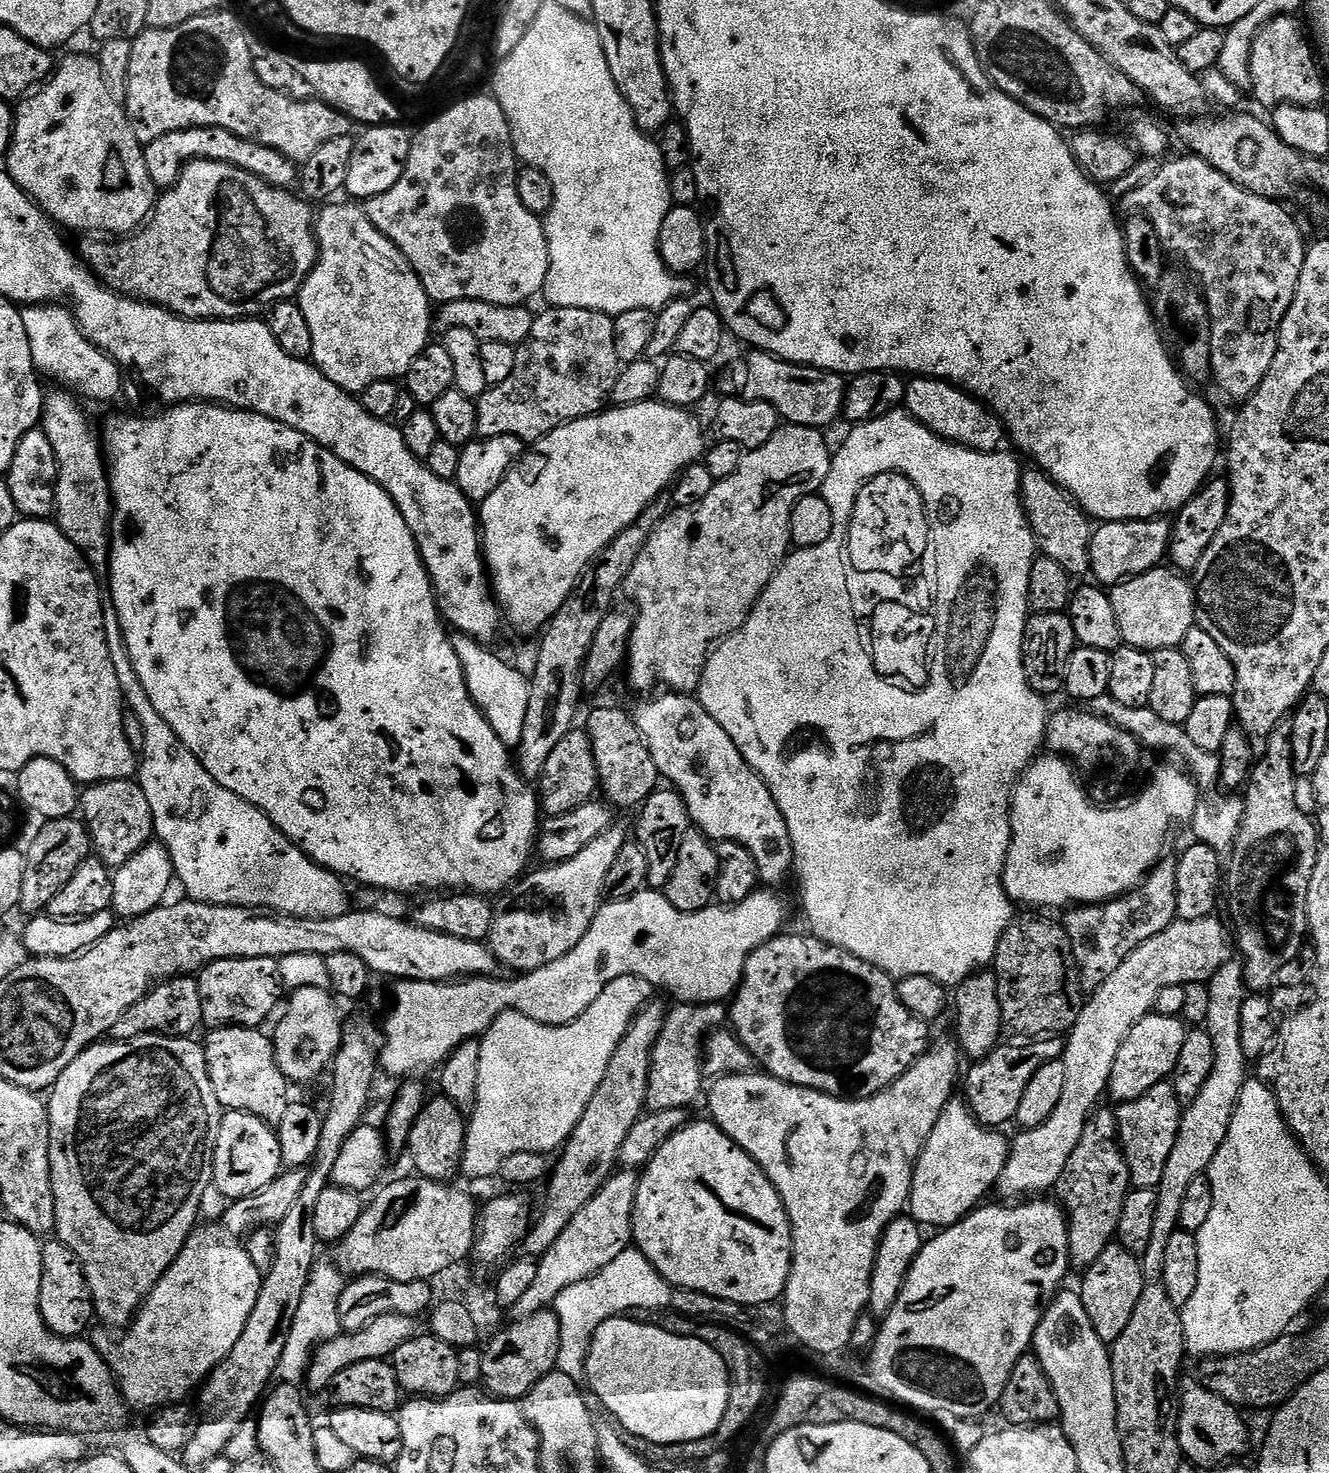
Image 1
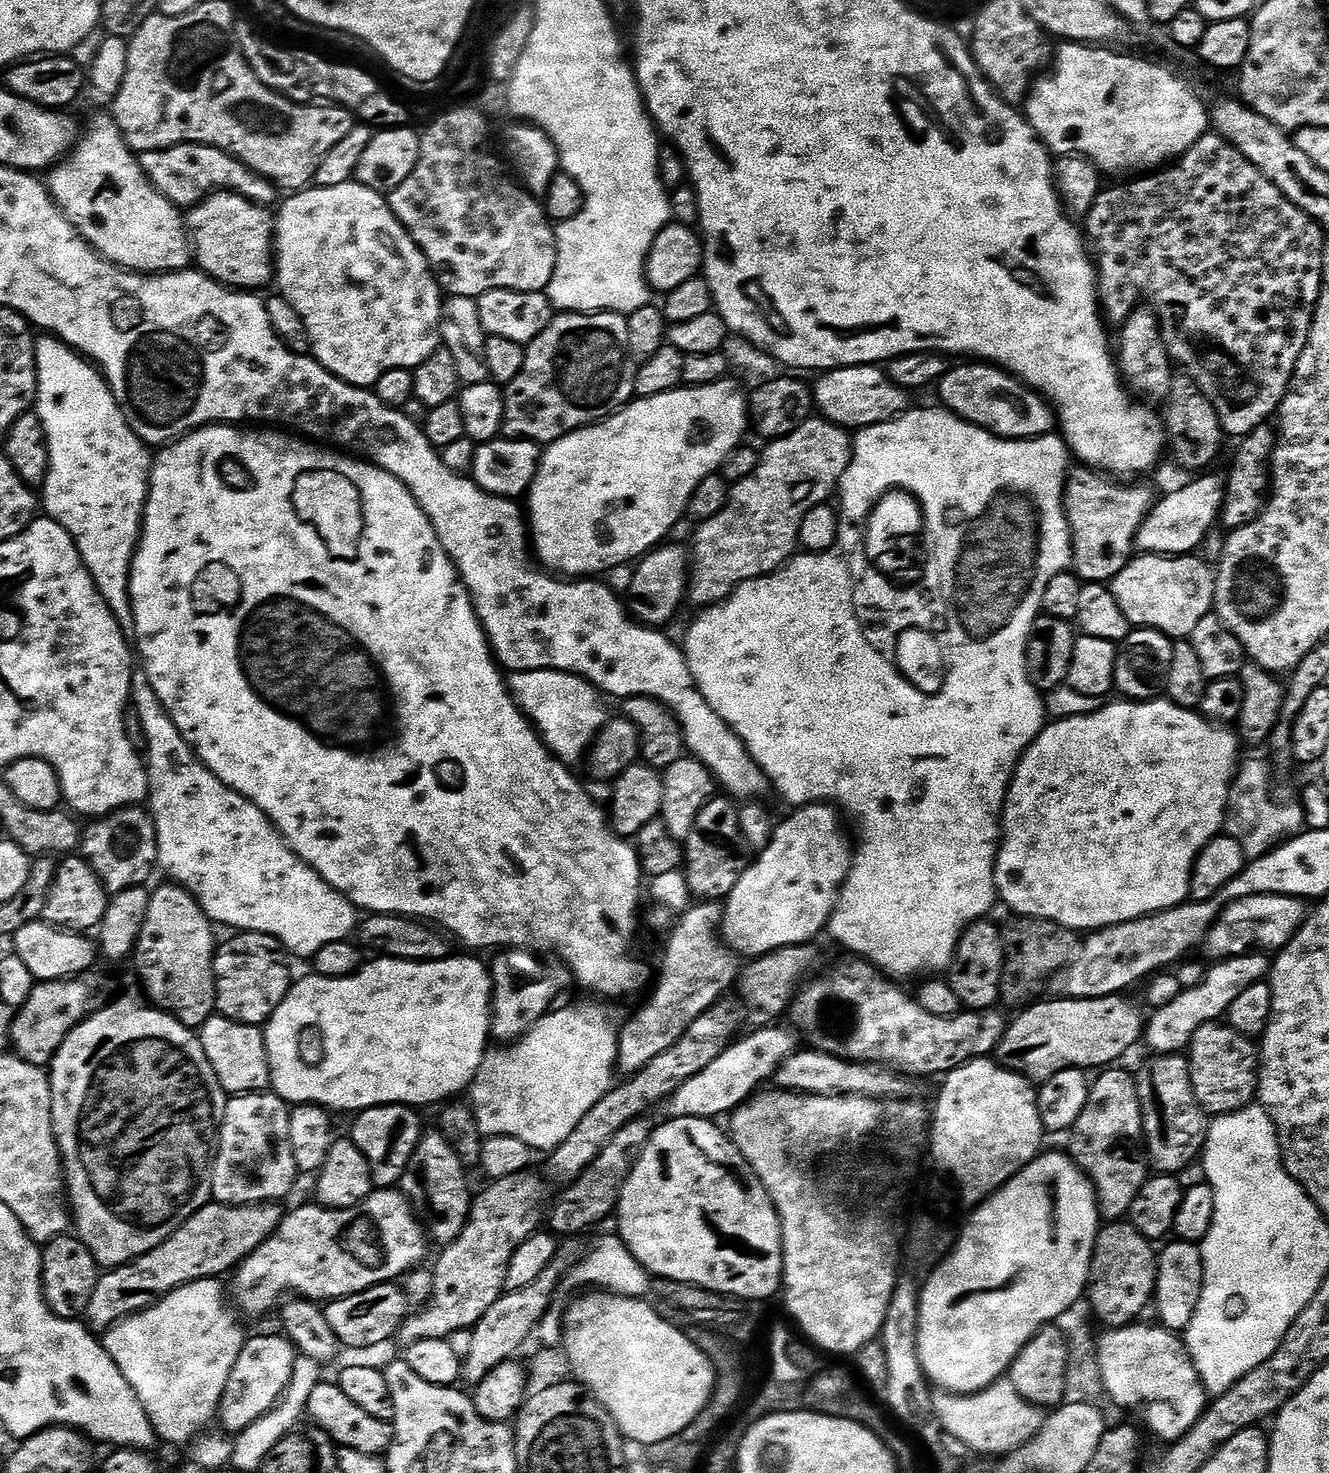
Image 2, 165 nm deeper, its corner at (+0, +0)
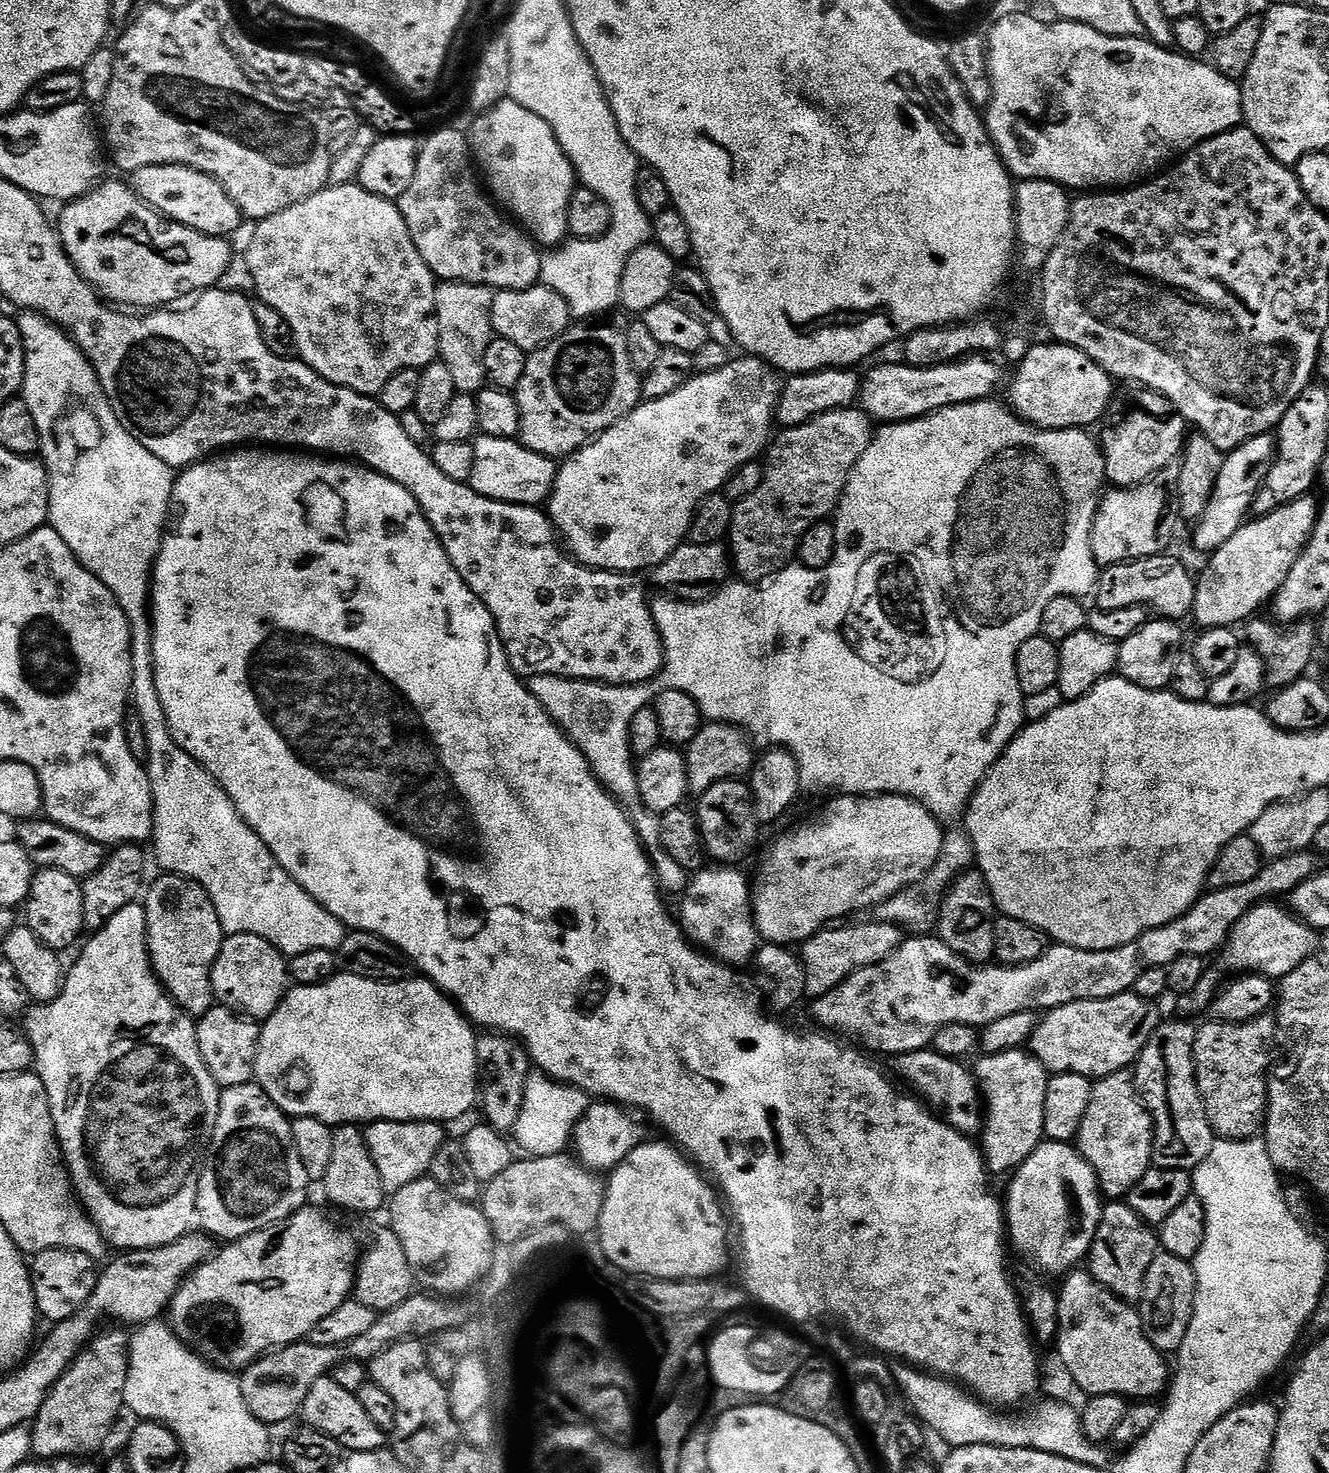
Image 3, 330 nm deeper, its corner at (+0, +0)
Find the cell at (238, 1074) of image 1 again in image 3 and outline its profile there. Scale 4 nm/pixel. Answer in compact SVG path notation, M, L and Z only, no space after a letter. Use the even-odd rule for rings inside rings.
M213 1006L205 1016L196 1020L196 1041L202 1062L206 1062L206 1070L210 1070L214 1082L221 1089L253 1083L260 1030L257 1021L219 1006Z

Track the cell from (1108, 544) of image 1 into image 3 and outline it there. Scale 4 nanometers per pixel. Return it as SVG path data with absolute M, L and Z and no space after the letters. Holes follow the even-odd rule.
M1265 434L1250 438L1233 452L1227 453L1222 466L1222 474L1218 474L1218 482L1212 491L1212 497L1203 515L1195 523L1192 532L1192 544L1203 554L1211 554L1221 548L1249 519L1252 511L1252 502L1264 478L1268 473L1268 466L1276 454L1275 435Z

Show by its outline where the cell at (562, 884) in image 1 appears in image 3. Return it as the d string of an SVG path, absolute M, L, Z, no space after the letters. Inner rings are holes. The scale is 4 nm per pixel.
M488 1030L477 1035L476 1066L478 1069L478 1108L479 1111L484 1111L483 1119L496 1132L511 1133L522 1114L524 1091L530 1075L528 1051L516 1037Z

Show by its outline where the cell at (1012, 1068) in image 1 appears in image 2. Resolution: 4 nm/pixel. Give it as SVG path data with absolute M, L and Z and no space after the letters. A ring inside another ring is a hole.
M1123 995L1089 1000L1047 998L1041 1004L1032 1002L1021 1016L1012 1016L1002 1042L998 1042L994 1059L1001 1068L1017 1072L1029 1082L1054 1078L1062 1070L1082 1068L1104 1070L1120 1059L1137 1043L1141 1043L1146 1027L1145 1017L1124 1000Z

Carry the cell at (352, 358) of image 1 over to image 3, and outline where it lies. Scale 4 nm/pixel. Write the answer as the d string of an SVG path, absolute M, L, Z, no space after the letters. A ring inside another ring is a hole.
M359 183L325 186L318 194L259 221L253 228L244 260L260 295L259 303L274 306L290 322L299 359L323 380L376 398L398 370L419 370L439 357L438 281L422 254L418 254L414 238L410 238L399 203L370 194Z

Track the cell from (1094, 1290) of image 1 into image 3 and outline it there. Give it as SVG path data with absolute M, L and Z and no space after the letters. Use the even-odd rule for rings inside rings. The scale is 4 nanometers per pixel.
M1108 1202L1100 1213L1100 1225L1086 1257L1086 1268L1108 1292L1113 1292L1122 1300L1136 1302L1143 1297L1150 1262L1154 1262L1160 1251L1159 1235L1144 1223L1144 1219L1129 1204Z

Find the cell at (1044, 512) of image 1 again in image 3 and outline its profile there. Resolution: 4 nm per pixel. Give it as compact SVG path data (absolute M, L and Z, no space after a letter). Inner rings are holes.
M1179 467L1163 468L1151 480L1136 484L1133 488L1113 487L1112 492L1103 493L1100 508L1094 518L1092 527L1092 553L1097 565L1124 564L1127 560L1141 560L1147 556L1158 556L1165 551L1164 528L1160 523L1164 520L1164 511L1168 508L1168 500L1173 499L1176 479L1180 473Z

